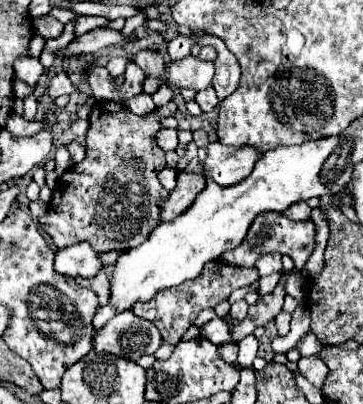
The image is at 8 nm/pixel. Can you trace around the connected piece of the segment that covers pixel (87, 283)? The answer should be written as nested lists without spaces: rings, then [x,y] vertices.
[[[100,271],[98,275],[94,275],[92,279],[76,279],[82,287],[88,287],[88,289],[92,289],[96,295],[98,295],[98,299],[100,299],[100,305],[106,305],[108,303],[108,299],[110,299],[110,279],[108,279],[108,275],[104,273],[104,271]]]

